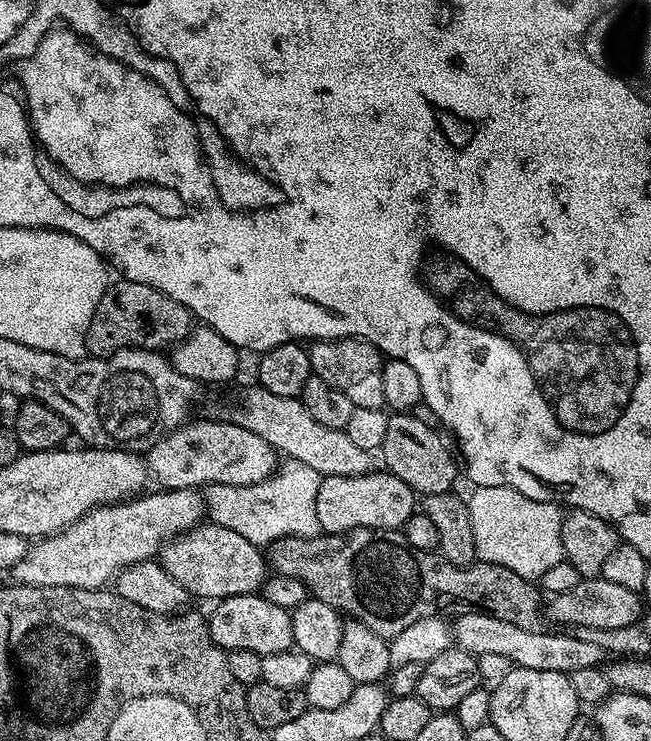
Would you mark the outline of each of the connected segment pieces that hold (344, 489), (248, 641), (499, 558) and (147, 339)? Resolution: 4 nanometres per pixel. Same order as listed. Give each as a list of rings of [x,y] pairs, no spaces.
[[[373,470],[361,476],[325,476],[318,486],[318,522],[324,534],[339,534],[355,528],[400,530],[417,508],[417,493],[387,470]]]
[[[251,592],[238,594],[225,600],[215,601],[211,605],[212,613],[207,613],[206,619],[210,638],[216,647],[230,650],[254,650],[254,654],[278,654],[293,647],[292,614],[282,606],[274,606],[274,602],[266,602],[263,594]]]
[[[506,484],[476,488],[473,493],[467,501],[477,561],[506,566],[506,570],[514,570],[514,574],[536,582],[550,566],[558,566],[564,560],[564,512],[559,503],[526,498],[526,494],[518,494],[518,490]]]
[[[123,278],[117,281],[117,284],[116,281],[109,283],[102,294],[102,302],[98,302],[98,310],[94,310],[94,318],[90,318],[90,326],[86,330],[89,357],[107,358],[124,348],[145,348],[151,352],[171,350],[191,334],[194,317],[186,306],[150,286],[142,286],[142,282]]]

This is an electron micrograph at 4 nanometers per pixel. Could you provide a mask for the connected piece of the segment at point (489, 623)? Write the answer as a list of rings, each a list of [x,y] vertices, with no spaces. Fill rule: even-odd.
[[[462,614],[455,617],[450,624],[452,630],[452,639],[464,651],[472,653],[478,657],[482,654],[502,654],[508,658],[513,666],[518,668],[529,668],[530,670],[554,670],[555,672],[573,672],[574,670],[582,670],[583,668],[595,668],[601,663],[600,659],[605,659],[606,653],[598,646],[594,646],[594,642],[586,642],[579,640],[576,635],[566,633],[564,630],[556,630],[560,632],[540,632],[541,630],[533,630],[523,628],[522,626],[514,626],[510,622],[502,622],[502,618],[494,618],[490,614]]]

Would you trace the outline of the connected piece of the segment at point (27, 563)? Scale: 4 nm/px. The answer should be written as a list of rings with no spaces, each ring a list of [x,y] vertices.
[[[197,489],[155,491],[119,504],[92,508],[61,532],[37,539],[29,547],[26,558],[10,570],[11,579],[30,586],[104,588],[107,580],[108,583],[115,581],[123,568],[153,559],[168,541],[182,532],[189,532],[205,519],[204,497]]]

